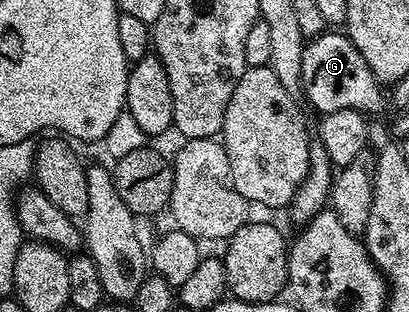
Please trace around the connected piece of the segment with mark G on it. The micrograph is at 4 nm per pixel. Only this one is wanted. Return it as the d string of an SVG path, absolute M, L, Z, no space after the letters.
M327 30L315 39L306 41L301 58L301 78L303 79L302 95L307 95L308 102L316 108L316 113L319 114L333 110L357 110L364 114L372 114L371 112L382 110L383 100L385 104L384 85L380 84L378 78L373 74L373 70L369 70L365 58L361 58L361 54L357 50L357 46L353 46L350 38L339 30Z

